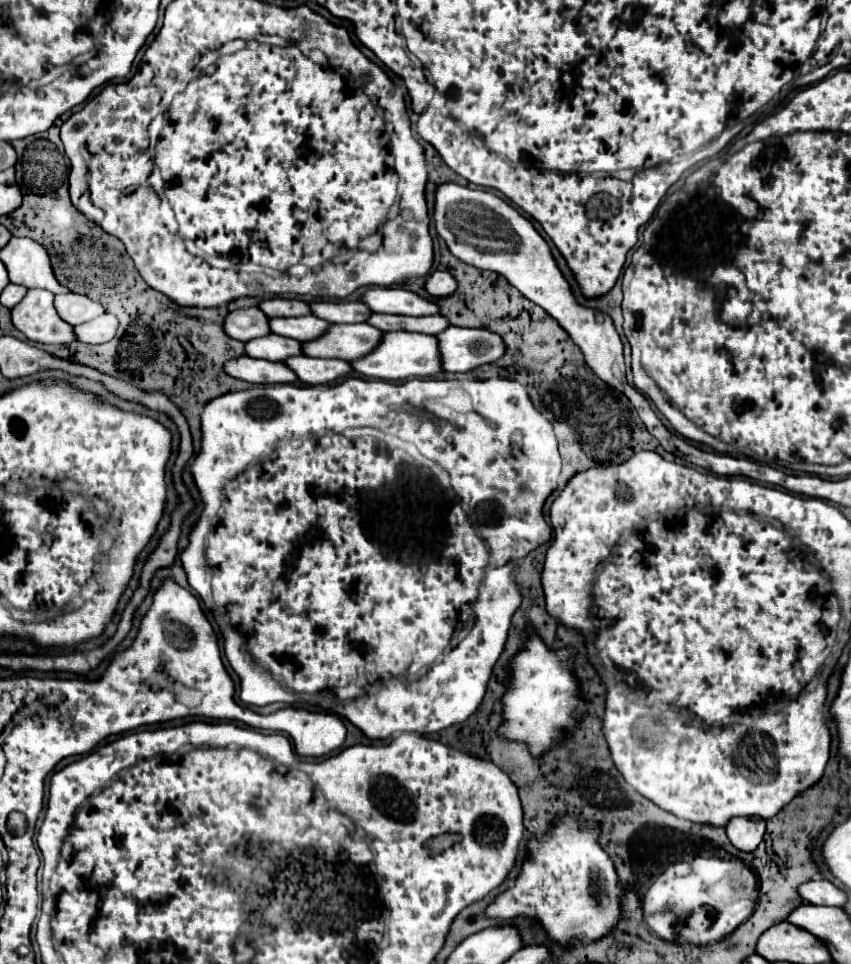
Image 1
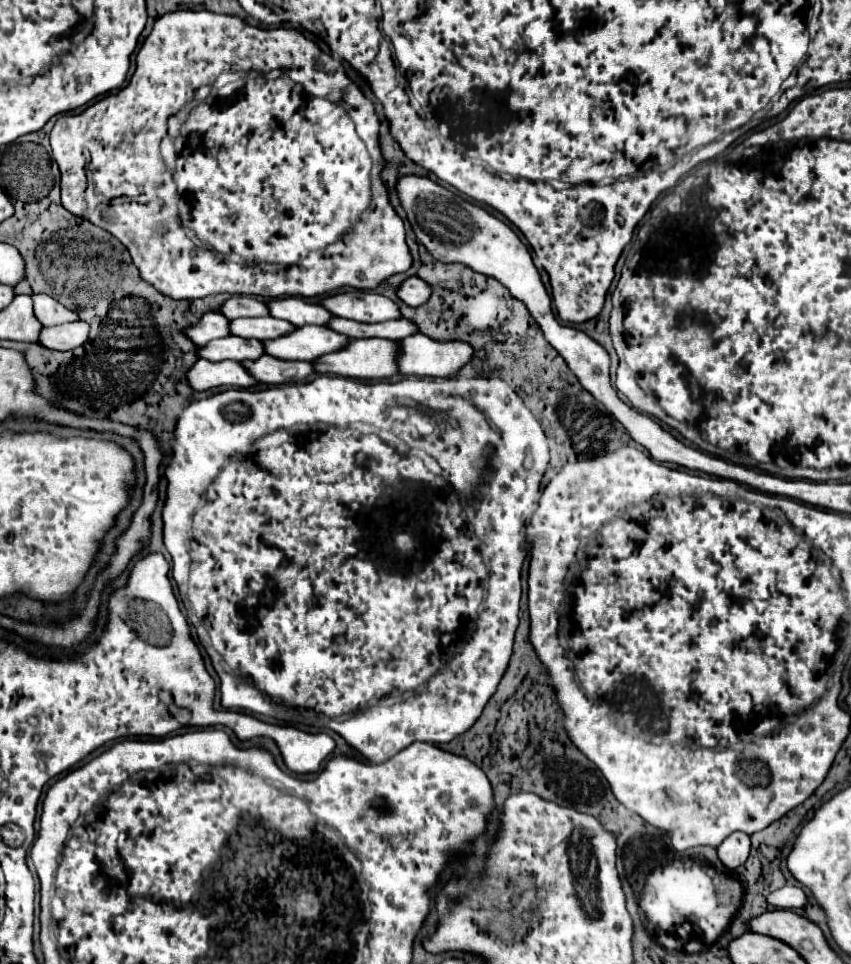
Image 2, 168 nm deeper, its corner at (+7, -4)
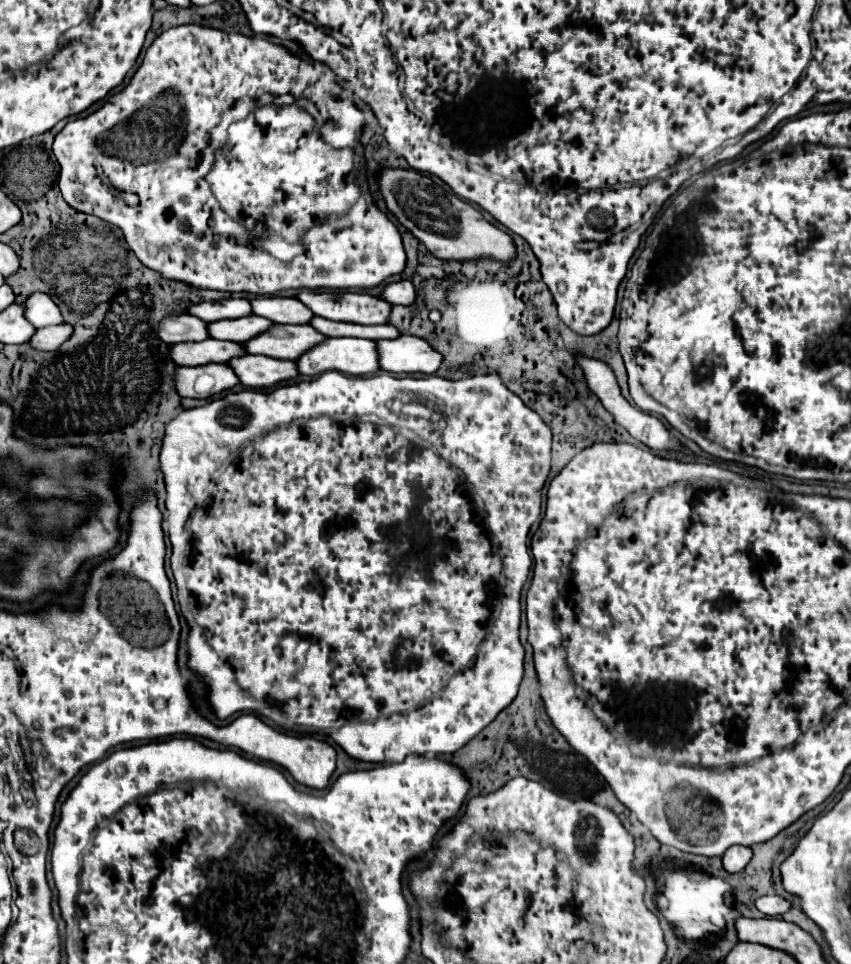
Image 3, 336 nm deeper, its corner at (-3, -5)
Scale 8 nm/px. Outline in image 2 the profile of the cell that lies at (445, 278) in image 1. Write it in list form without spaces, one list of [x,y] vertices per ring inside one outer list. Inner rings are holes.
[[[410,276],[398,286],[396,296],[408,306],[422,306],[430,298],[430,286],[418,276]]]

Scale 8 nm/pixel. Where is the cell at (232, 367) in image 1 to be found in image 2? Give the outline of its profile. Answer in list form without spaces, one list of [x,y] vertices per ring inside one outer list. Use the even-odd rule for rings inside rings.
[[[198,360],[188,370],[188,382],[190,388],[198,392],[218,388],[218,386],[236,386],[236,388],[256,386],[254,378],[246,374],[246,370],[234,360],[222,360],[222,362]]]

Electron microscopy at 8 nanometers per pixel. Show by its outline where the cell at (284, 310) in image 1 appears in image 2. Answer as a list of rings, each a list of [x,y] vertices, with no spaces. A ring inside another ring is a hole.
[[[232,296],[228,298],[220,308],[220,314],[226,314],[226,318],[234,320],[240,316],[268,316],[268,308],[262,300],[248,298],[248,296]]]

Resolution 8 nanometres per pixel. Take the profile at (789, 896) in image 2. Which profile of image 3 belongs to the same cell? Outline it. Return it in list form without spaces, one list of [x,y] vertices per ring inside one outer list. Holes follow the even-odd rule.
[[[764,895],[760,899],[756,899],[756,907],[764,913],[764,915],[770,915],[770,917],[776,917],[776,915],[784,915],[786,911],[792,909],[792,903],[780,895]]]

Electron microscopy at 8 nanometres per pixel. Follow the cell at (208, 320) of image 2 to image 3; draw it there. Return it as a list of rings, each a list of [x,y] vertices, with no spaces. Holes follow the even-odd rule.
[[[178,315],[164,319],[164,323],[158,329],[158,335],[170,345],[184,341],[204,341],[210,337],[208,323],[194,315]]]

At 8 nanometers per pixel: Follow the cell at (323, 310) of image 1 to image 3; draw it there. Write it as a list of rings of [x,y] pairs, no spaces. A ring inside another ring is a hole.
[[[256,297],[252,299],[254,315],[262,315],[266,319],[272,319],[274,323],[296,323],[304,325],[310,323],[314,317],[308,307],[298,299],[288,297]]]

